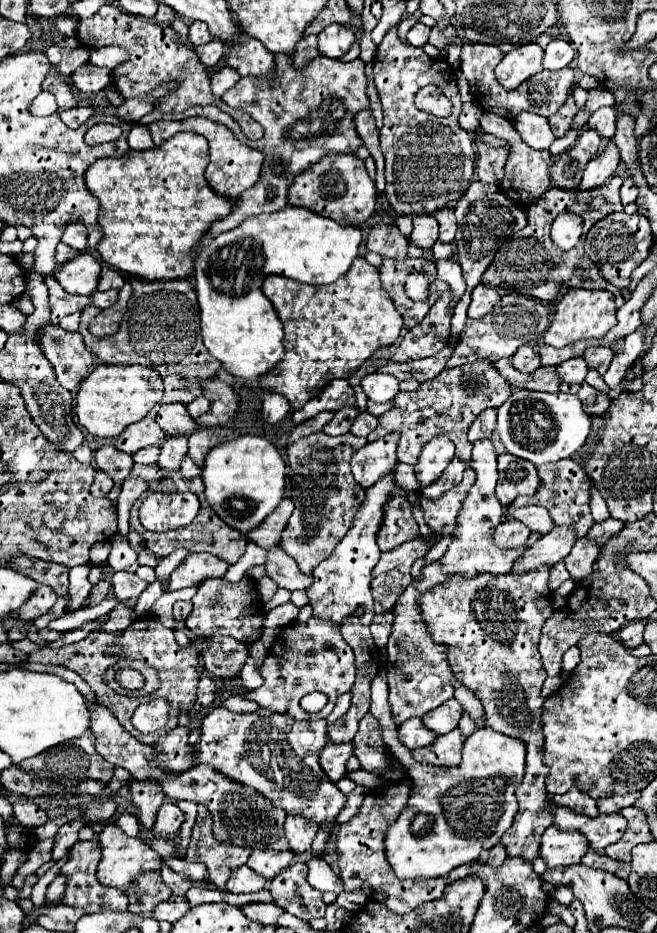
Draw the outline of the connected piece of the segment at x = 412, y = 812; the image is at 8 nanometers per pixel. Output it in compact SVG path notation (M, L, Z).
M491 728L475 730L463 744L463 760L453 768L405 764L413 788L405 810L387 830L385 852L399 880L447 878L461 864L491 850L517 814L515 790L525 774L525 742Z

